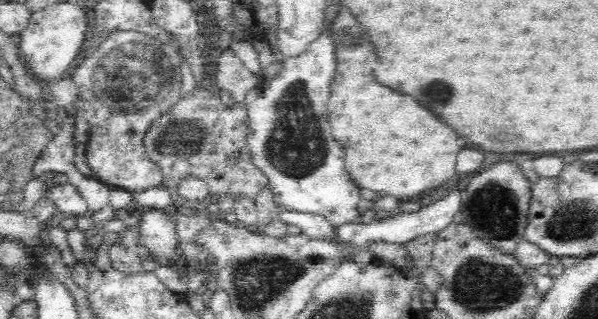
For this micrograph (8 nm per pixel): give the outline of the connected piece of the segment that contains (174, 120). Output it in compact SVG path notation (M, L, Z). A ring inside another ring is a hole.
M202 86L194 87L178 103L172 105L170 111L154 119L144 133L144 152L159 167L160 186L167 187L170 192L173 209L183 206L198 209L201 214L205 214L206 207L210 203L216 203L218 196L226 193L235 198L244 196L255 199L260 187L264 187L267 177L252 161L247 142L249 131L249 115L243 101L233 103L233 110L227 109L215 89L208 90ZM234 149L240 154L240 161L235 168L226 168L224 157ZM190 175L207 181L210 193L206 199L186 201L176 193L176 183Z

